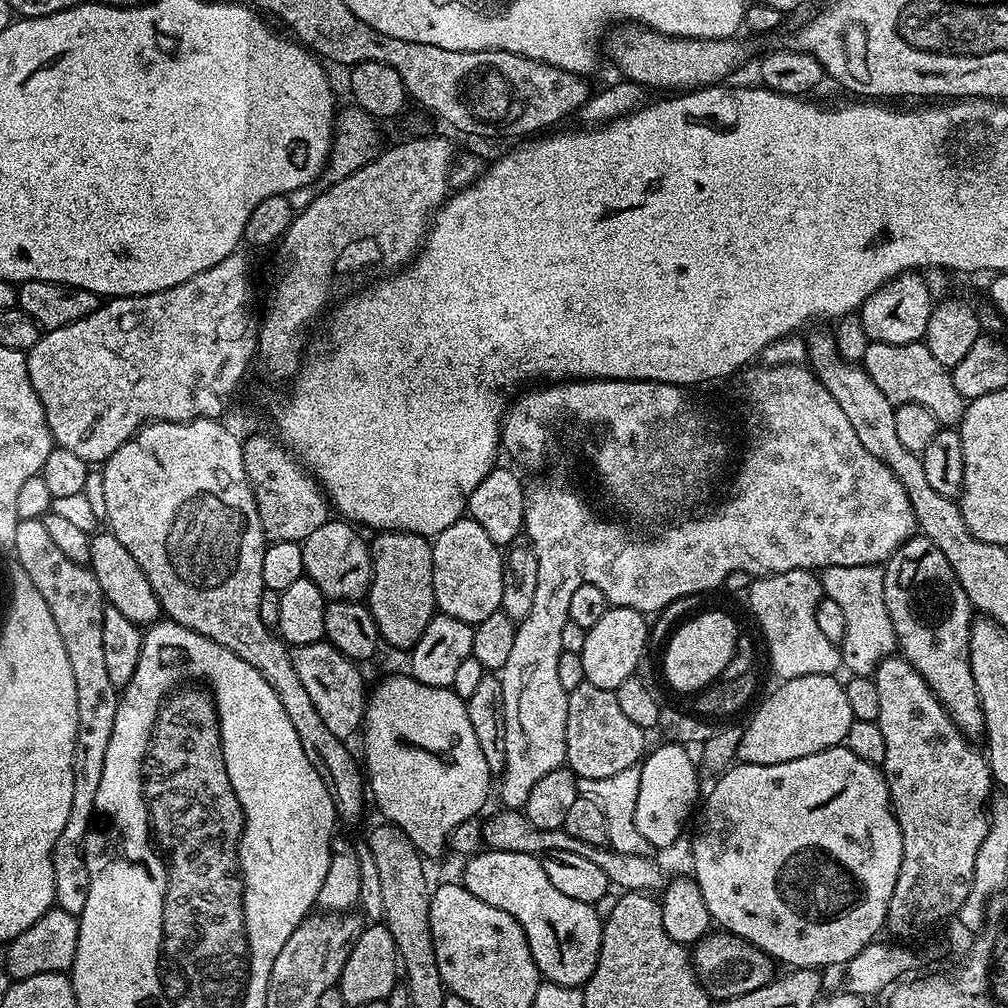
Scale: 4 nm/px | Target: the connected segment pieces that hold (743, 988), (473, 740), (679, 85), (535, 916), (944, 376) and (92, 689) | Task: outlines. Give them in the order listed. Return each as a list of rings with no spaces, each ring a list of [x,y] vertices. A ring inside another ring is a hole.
[[[723,930],[709,931],[704,939],[694,945],[690,955],[700,987],[716,1002],[750,994],[750,990],[758,990],[769,984],[778,972],[771,956],[760,948],[754,948],[750,942]]]
[[[410,674],[388,676],[376,689],[371,689],[366,700],[362,737],[364,752],[362,764],[366,769],[366,788],[376,799],[376,808],[389,824],[398,826],[420,855],[425,858],[440,856],[444,843],[462,822],[479,817],[488,791],[493,791],[494,774],[486,764],[486,757],[478,746],[477,735],[470,726],[466,702],[451,688],[435,688],[418,682]]]
[[[631,22],[625,23],[617,32],[609,31],[606,36],[606,56],[620,67],[619,75],[626,80],[638,82],[645,90],[652,88],[672,88],[668,90],[695,90],[711,88],[714,84],[727,81],[727,76],[747,58],[748,52],[739,44],[739,39],[731,40],[691,40],[681,36],[667,36]]]
[[[481,850],[463,861],[464,877],[462,883],[474,898],[482,898],[489,906],[498,906],[498,910],[506,910],[510,918],[522,926],[526,934],[526,942],[530,942],[530,954],[534,954],[534,962],[538,966],[541,977],[547,983],[561,984],[567,988],[580,988],[588,983],[598,966],[598,954],[602,946],[602,930],[604,921],[593,905],[582,902],[578,898],[570,898],[556,889],[546,878],[546,870],[542,870],[540,856],[531,856],[521,852],[506,850]]]
[[[870,342],[862,361],[864,373],[890,398],[894,406],[917,404],[934,414],[941,425],[956,426],[964,416],[966,402],[958,390],[954,390],[952,373],[945,368],[934,354],[930,354],[928,345],[923,342],[914,344],[890,344],[888,342]]]
[[[43,519],[20,520],[14,530],[14,550],[22,570],[30,574],[30,582],[38,594],[42,594],[46,606],[50,606],[50,614],[54,614],[54,626],[58,626],[58,634],[62,634],[62,646],[66,646],[66,658],[70,658],[70,671],[74,673],[74,694],[78,694],[78,734],[74,742],[74,802],[70,802],[70,818],[66,818],[66,826],[62,826],[62,834],[58,834],[58,842],[54,846],[52,861],[54,862],[54,894],[55,907],[66,910],[66,914],[79,918],[82,910],[86,910],[86,897],[90,894],[90,870],[86,870],[84,857],[84,839],[94,820],[98,782],[102,778],[102,769],[106,762],[106,750],[110,742],[110,734],[114,730],[114,714],[118,714],[120,692],[110,682],[110,673],[106,670],[106,661],[102,647],[102,614],[106,601],[102,594],[102,586],[98,586],[98,578],[94,578],[91,568],[70,562],[62,550],[50,539]]]

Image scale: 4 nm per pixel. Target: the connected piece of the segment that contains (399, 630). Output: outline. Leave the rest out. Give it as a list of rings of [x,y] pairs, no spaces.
[[[382,532],[373,537],[370,540],[372,580],[366,593],[368,609],[385,645],[411,650],[438,612],[429,537],[409,532]]]

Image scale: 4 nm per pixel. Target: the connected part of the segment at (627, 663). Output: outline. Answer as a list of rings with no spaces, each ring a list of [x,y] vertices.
[[[609,607],[602,619],[586,634],[586,646],[582,646],[582,670],[587,683],[615,690],[630,677],[637,675],[636,667],[644,656],[644,647],[648,644],[648,624],[645,613],[629,608]]]

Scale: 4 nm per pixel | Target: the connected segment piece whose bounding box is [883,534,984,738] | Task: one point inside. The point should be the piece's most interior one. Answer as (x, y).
(932, 617)

